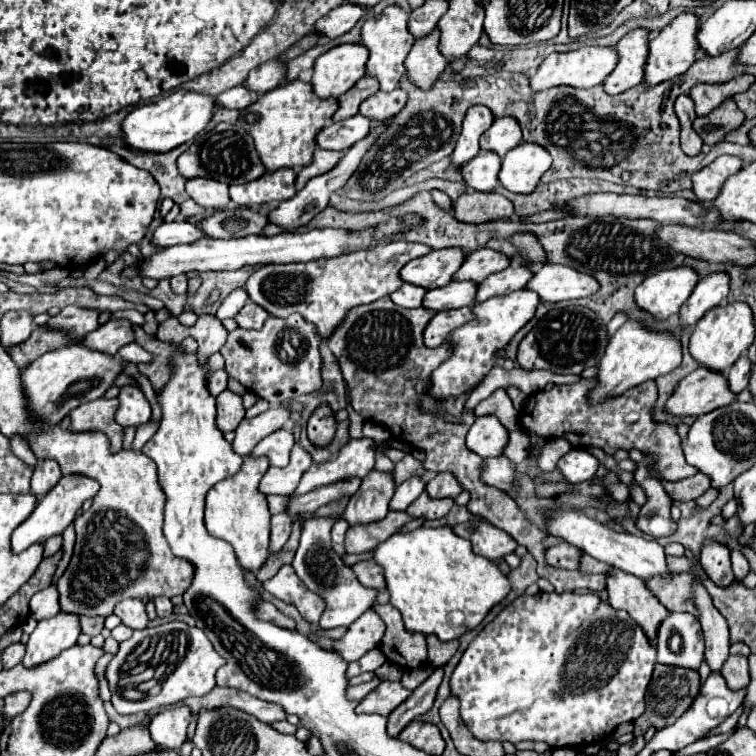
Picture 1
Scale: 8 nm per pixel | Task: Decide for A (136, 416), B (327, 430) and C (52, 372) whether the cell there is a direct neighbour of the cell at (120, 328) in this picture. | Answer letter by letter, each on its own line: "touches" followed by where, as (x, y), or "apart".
A: apart
B: apart
C: touches (98, 350)

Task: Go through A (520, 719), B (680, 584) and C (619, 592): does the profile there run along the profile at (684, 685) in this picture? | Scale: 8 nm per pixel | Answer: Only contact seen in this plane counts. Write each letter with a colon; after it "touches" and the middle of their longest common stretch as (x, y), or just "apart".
A: touches (645, 694)
B: apart
C: apart

